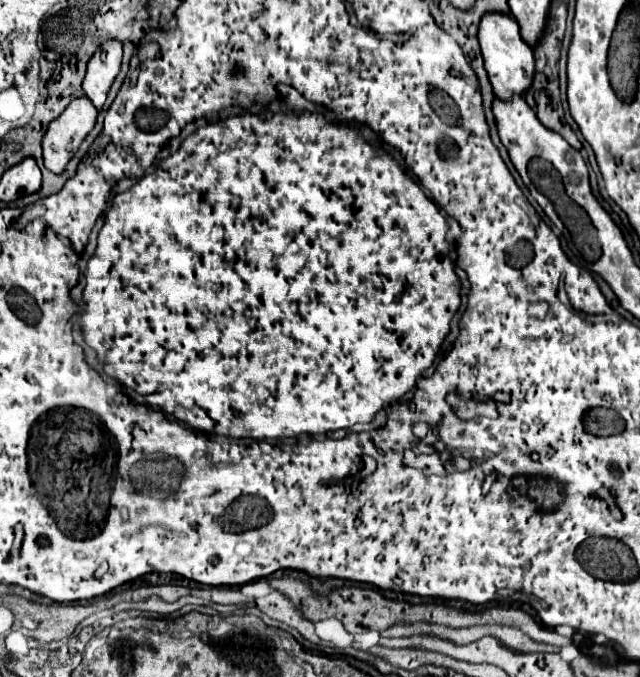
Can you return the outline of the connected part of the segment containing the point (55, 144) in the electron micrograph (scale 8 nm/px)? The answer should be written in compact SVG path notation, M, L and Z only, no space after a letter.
M87 97L75 99L63 115L59 115L43 137L43 159L51 173L63 173L71 157L77 153L83 139L91 133L97 121L97 109Z

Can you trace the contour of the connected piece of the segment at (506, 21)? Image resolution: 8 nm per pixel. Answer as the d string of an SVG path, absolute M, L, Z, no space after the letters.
M489 13L487 17L483 17L479 25L479 43L495 95L501 101L511 101L515 95L525 95L533 83L535 59L533 59L533 49L523 41L519 33L517 21L509 15L503 17L503 13Z

